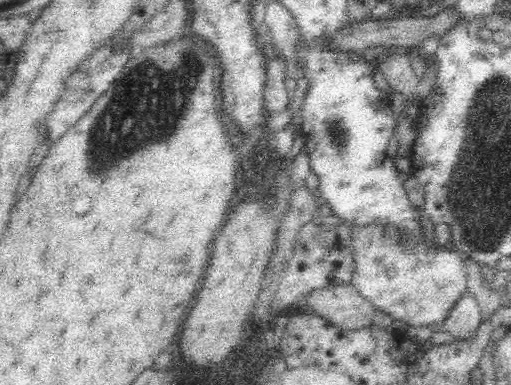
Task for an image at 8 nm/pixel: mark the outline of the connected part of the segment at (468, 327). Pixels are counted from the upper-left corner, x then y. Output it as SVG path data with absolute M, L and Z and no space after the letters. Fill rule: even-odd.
M468 291L445 321L449 336L453 336L456 341L473 340L482 321L482 314L474 295Z

